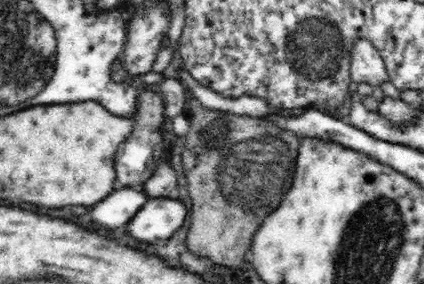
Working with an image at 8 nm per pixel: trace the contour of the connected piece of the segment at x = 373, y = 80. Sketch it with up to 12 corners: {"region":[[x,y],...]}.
{"region":[[367,40],[351,48],[351,80],[381,86],[385,61]]}

